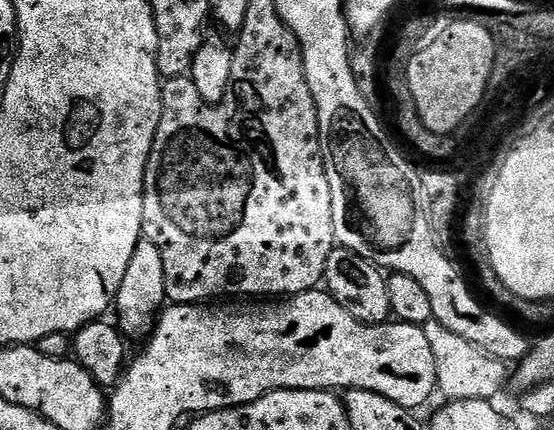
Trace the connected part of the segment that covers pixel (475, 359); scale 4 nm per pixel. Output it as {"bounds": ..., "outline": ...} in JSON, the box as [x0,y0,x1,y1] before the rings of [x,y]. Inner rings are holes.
{"bounds":[424,321,510,402],"outline":[[[438,321],[424,325],[426,341],[430,343],[430,352],[434,352],[434,368],[436,369],[436,388],[450,402],[462,400],[492,400],[510,378],[510,370],[499,358],[490,356],[482,348],[478,348],[470,340],[450,332]]]}

